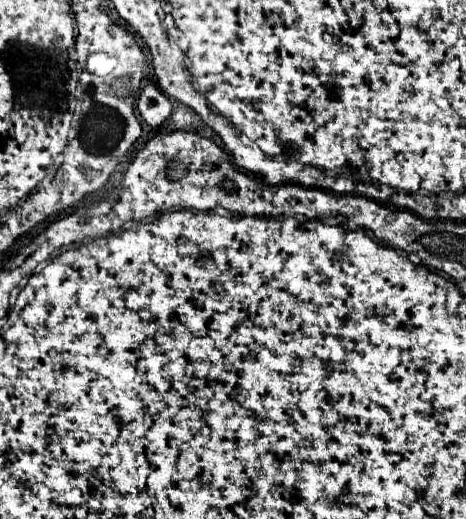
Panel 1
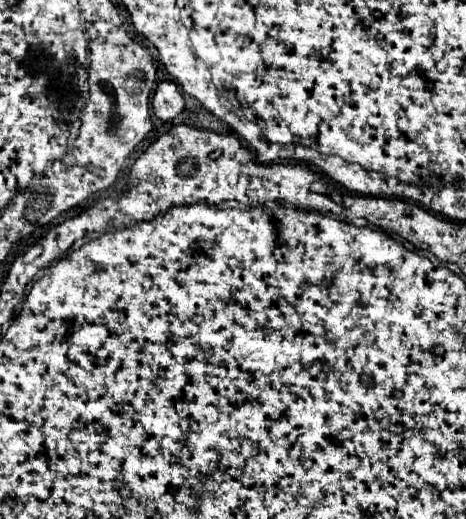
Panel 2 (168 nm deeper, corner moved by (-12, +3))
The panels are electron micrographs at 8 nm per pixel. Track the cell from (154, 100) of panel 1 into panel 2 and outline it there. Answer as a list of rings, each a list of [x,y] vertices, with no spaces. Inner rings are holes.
[[[164,80],[158,84],[152,98],[152,110],[154,116],[158,116],[164,122],[176,118],[184,110],[184,98],[172,80]]]

